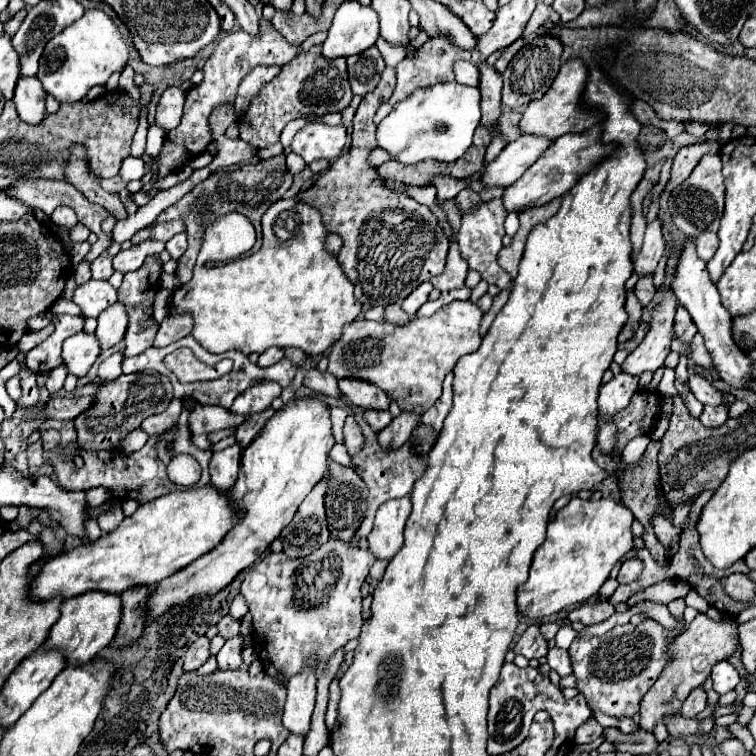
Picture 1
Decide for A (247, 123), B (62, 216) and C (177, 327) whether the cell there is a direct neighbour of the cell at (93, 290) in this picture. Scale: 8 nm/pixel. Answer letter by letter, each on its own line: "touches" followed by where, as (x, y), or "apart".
A: apart
B: apart
C: apart

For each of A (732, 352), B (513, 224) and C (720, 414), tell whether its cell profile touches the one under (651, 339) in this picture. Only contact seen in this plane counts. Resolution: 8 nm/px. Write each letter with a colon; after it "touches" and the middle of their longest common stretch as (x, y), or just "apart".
A: touches (675, 296)
B: apart
C: apart

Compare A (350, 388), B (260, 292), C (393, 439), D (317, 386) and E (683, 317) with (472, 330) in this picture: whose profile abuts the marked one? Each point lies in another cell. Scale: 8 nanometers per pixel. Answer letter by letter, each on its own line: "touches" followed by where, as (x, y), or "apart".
A: touches (369, 382)
B: touches (342, 331)
C: touches (412, 411)
D: touches (332, 374)
E: apart

